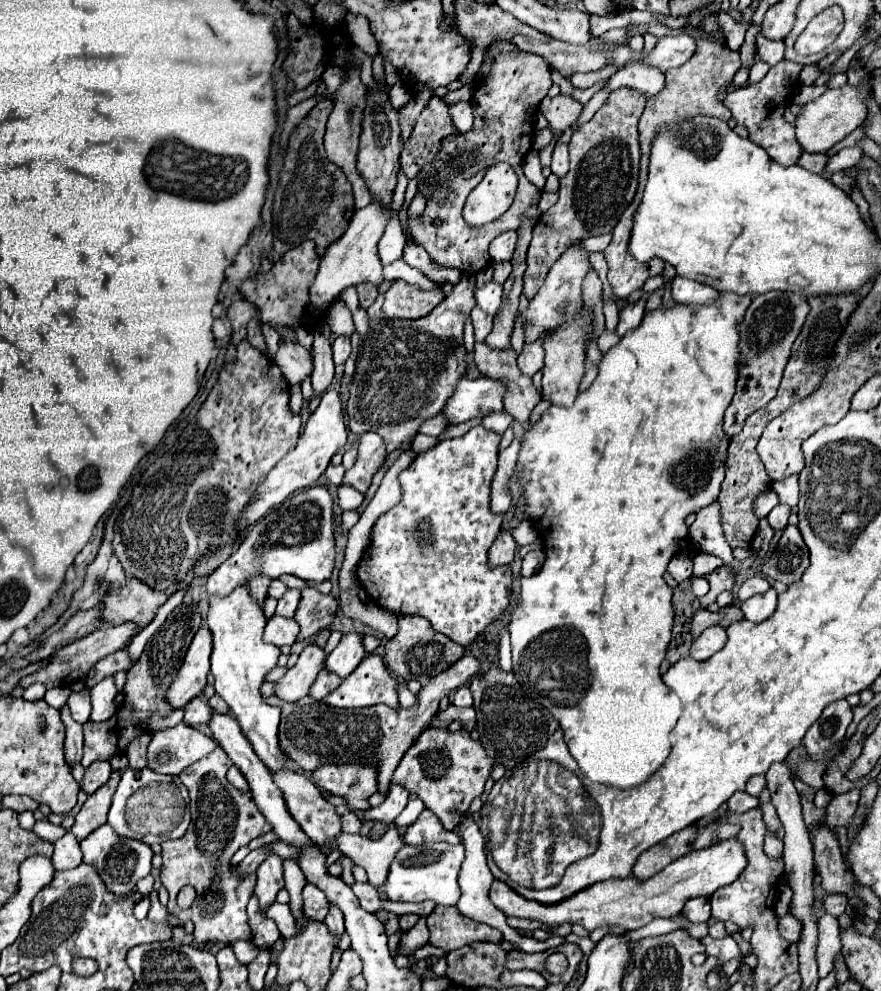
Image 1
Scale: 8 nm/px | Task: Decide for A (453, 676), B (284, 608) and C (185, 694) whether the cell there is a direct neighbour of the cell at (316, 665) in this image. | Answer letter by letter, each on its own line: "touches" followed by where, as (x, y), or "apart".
A: touches (290, 701)
B: apart
C: apart

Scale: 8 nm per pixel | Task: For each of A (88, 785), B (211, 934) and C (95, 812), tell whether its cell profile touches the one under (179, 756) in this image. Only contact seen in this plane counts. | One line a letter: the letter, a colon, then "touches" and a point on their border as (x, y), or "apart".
A: apart
B: touches (199, 759)
C: apart

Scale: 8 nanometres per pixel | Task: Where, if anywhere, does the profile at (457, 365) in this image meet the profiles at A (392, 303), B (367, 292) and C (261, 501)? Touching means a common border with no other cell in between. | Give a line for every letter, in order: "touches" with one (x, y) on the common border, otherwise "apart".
A: touches (405, 318)
B: touches (373, 301)
C: touches (345, 419)

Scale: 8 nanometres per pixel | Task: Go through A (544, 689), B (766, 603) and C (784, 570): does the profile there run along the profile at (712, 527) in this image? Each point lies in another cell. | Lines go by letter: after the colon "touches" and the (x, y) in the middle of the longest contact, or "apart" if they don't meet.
A: touches (707, 505)
B: apart
C: apart

